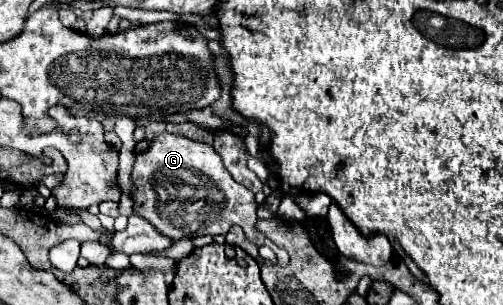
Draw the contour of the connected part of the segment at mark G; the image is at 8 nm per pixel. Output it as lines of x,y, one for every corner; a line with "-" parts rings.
160,134
146,152
138,154
132,180
136,184
134,212
148,218
162,234
182,240
196,236
226,234
234,224
244,230
256,228
256,200
254,194
234,182
230,172
226,172
222,160
212,146
188,140
184,136

